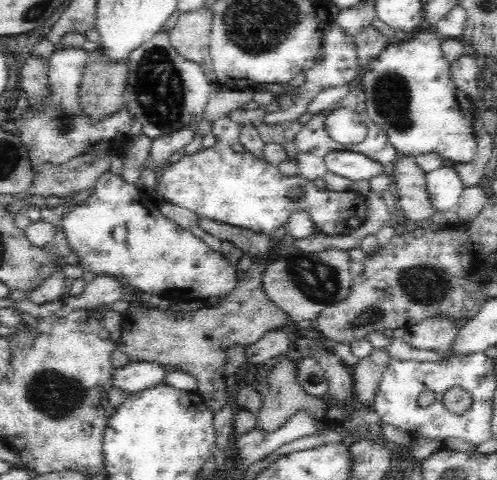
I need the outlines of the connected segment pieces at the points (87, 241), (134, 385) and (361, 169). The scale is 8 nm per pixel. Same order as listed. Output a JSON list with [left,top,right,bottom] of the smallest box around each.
[[62,171,239,301],[108,362,169,394],[325,150,384,180]]

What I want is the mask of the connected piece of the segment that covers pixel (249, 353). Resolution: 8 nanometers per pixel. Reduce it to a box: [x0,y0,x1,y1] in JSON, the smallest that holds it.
[245,329,291,364]

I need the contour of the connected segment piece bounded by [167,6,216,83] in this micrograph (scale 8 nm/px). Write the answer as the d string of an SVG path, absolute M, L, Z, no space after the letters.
M204 6L180 13L176 24L167 32L174 50L184 60L199 64L211 83L216 80L209 55L212 21L212 8Z

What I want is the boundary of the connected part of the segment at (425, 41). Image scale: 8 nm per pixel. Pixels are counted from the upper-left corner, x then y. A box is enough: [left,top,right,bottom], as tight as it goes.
[358,27,477,163]

